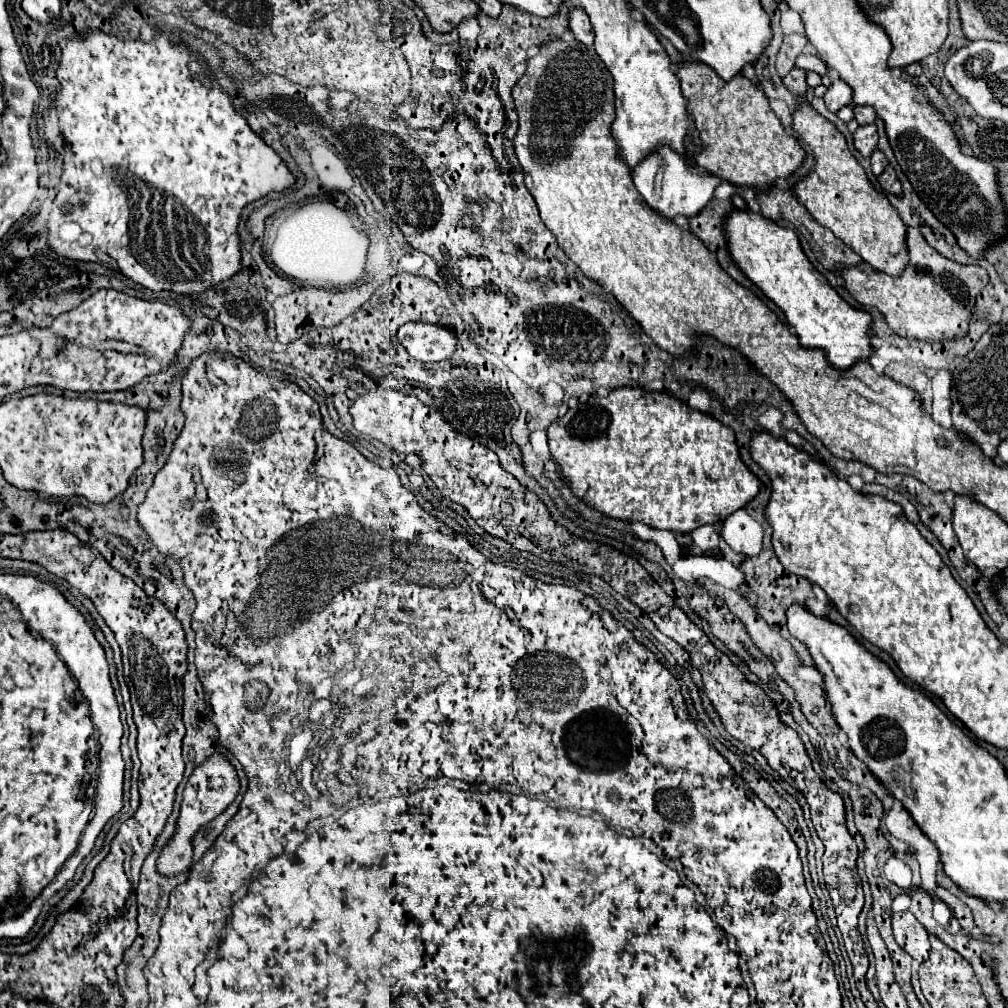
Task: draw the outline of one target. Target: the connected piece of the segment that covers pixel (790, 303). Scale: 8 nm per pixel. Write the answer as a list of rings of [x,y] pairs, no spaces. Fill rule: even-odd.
[[[748,208],[732,210],[724,222],[726,248],[740,272],[756,284],[788,318],[804,348],[820,348],[826,352],[828,362],[846,370],[858,360],[868,360],[872,354],[866,330],[872,320],[868,312],[852,308],[844,302],[828,280],[806,258],[798,234],[792,228],[778,226],[762,214]]]

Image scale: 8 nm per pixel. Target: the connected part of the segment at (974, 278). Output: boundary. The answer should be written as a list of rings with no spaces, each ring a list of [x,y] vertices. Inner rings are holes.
[[[908,228],[910,264],[902,276],[888,276],[866,262],[844,268],[840,276],[846,280],[848,292],[864,306],[878,308],[886,324],[902,338],[916,338],[926,342],[958,340],[968,334],[968,318],[974,312],[976,296],[988,284],[988,274],[982,266],[964,266],[934,252],[926,244],[918,228]]]

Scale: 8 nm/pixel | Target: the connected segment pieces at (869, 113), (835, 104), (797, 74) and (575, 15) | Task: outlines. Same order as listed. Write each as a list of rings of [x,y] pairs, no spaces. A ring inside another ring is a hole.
[[[854,106],[852,110],[854,110],[854,120],[856,120],[860,126],[872,124],[872,122],[876,120],[876,114],[874,114],[874,110],[872,110],[870,106]]]
[[[832,78],[832,84],[828,86],[826,94],[824,94],[824,102],[828,106],[828,110],[838,112],[842,106],[848,106],[852,102],[852,88],[840,80],[840,78]]]
[[[792,68],[792,70],[784,76],[784,84],[786,84],[792,92],[804,94],[804,92],[808,90],[808,84],[806,84],[806,72],[800,70],[800,68]]]
[[[572,8],[570,10],[570,30],[574,34],[576,40],[580,40],[586,46],[594,44],[594,32],[592,32],[592,24],[586,16],[586,12],[582,8]]]

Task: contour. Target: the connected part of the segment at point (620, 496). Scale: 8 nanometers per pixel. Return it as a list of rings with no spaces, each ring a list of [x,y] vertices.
[[[622,386],[612,390],[608,396],[604,398],[590,398],[588,402],[570,408],[566,416],[562,416],[560,420],[552,422],[548,428],[548,442],[550,442],[550,450],[552,456],[556,460],[556,464],[562,470],[562,478],[568,482],[568,486],[572,488],[572,492],[582,498],[586,504],[590,504],[592,508],[596,508],[598,512],[610,516],[610,518],[618,518],[618,520],[626,520],[626,522],[644,522],[652,528],[662,528],[662,530],[674,530],[674,532],[692,532],[698,526],[704,524],[720,524],[726,516],[734,514],[736,510],[744,508],[758,492],[760,492],[760,480],[748,470],[748,466],[742,462],[740,454],[738,454],[738,446],[736,446],[736,436],[734,430],[730,426],[720,424],[716,418],[710,418],[708,414],[690,408],[686,402],[682,402],[680,398],[674,398],[668,392],[656,392],[656,390],[648,390],[644,386],[638,388],[630,388],[630,386]]]

